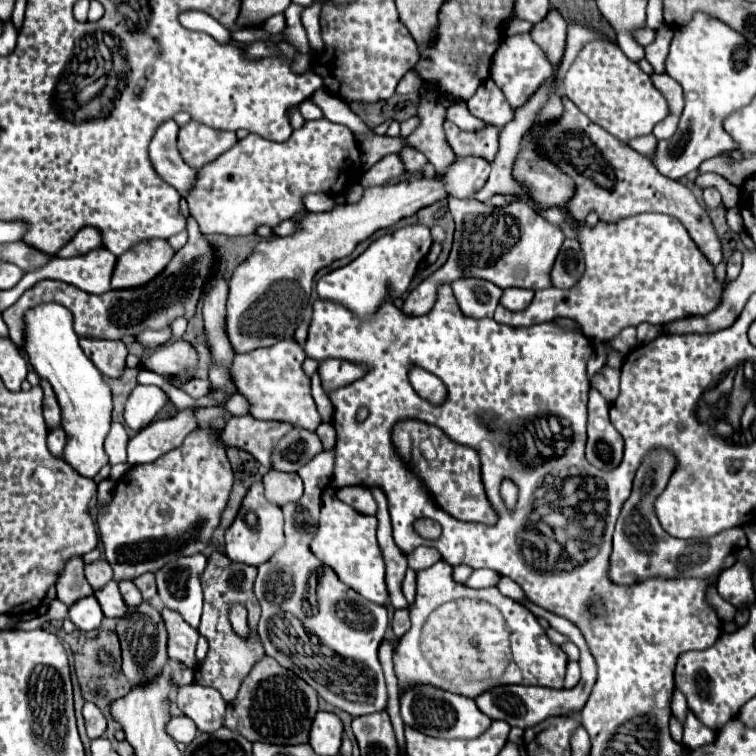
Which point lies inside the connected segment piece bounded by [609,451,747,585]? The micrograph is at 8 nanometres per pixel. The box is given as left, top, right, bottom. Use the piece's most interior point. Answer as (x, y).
(641, 549)

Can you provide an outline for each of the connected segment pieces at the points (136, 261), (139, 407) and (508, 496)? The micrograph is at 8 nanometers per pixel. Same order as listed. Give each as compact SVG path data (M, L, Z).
M143 241L143 245L135 245L131 253L123 253L117 259L115 273L111 279L113 289L127 289L135 285L145 285L149 277L161 273L167 261L175 255L175 249L163 241Z
M137 385L125 405L125 421L131 429L143 429L169 403L169 395L157 385Z
M503 479L503 483L501 483L501 499L505 501L509 511L513 511L515 505L517 505L517 493L519 493L517 485L511 479Z

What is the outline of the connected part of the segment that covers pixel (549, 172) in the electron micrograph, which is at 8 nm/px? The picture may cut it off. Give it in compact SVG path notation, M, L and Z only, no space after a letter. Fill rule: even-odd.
M531 145L521 147L513 165L513 177L523 183L525 189L529 189L529 195L543 207L559 205L567 209L567 197L571 197L575 189L571 179L549 165L549 161L543 161Z

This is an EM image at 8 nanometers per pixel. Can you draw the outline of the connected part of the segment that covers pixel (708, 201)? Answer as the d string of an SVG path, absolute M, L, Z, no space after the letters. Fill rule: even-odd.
M709 187L703 191L703 199L705 199L705 205L707 209L717 209L723 201L721 201L721 193L715 189L715 187Z

